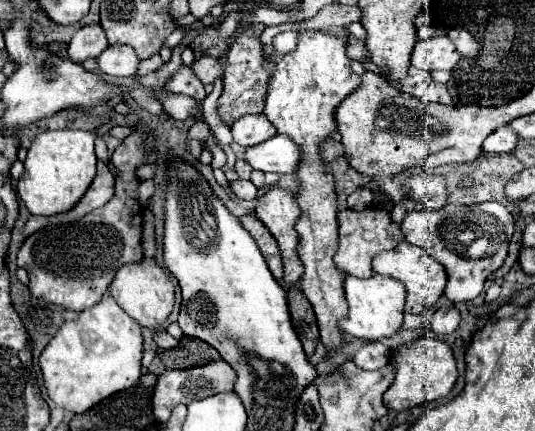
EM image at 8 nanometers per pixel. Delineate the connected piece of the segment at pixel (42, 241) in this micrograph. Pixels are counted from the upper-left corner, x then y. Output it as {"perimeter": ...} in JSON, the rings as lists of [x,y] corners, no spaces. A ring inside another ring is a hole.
{"perimeter":[[[134,130],[128,138],[120,142],[120,146],[114,150],[112,160],[114,168],[118,170],[116,176],[116,194],[114,198],[104,204],[100,210],[94,210],[80,218],[78,222],[68,222],[68,224],[54,224],[38,230],[36,234],[30,234],[26,242],[22,244],[18,252],[18,266],[26,268],[30,276],[30,290],[36,294],[36,298],[44,298],[46,302],[60,304],[66,310],[76,310],[82,312],[94,304],[100,302],[104,296],[104,290],[108,290],[110,282],[116,276],[116,270],[124,264],[130,262],[140,262],[142,256],[142,206],[138,202],[138,186],[140,180],[136,176],[136,170],[144,164],[146,160],[146,134],[140,130]]]}

